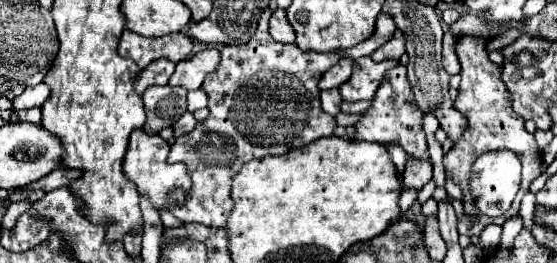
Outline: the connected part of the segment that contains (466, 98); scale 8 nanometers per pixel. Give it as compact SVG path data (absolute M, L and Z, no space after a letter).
M471 35L461 37L457 43L457 55L461 63L461 85L455 99L455 109L469 119L469 131L465 131L465 135L445 157L447 175L461 187L465 197L469 187L469 171L475 159L489 151L509 149L517 151L517 157L523 163L523 177L527 177L529 187L531 179L539 175L539 147L535 143L535 137L525 129L525 121L513 111L513 107L509 107L509 91L505 91L505 83L501 83L501 65L491 63L487 55L487 39Z

